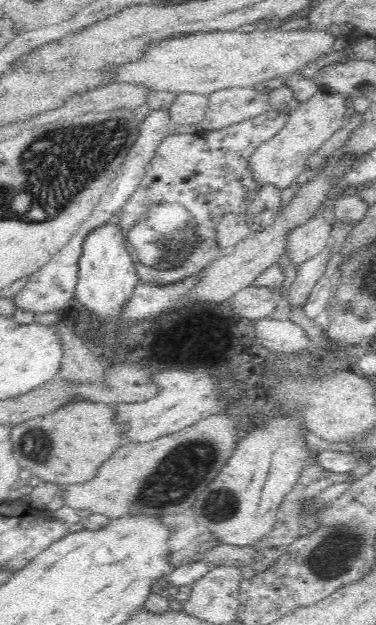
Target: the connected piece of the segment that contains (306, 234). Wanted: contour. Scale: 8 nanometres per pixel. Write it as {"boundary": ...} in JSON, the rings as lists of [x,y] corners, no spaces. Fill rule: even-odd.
{"boundary":[[[319,213],[288,236],[288,256],[296,267],[321,254],[329,244],[331,224]]]}

